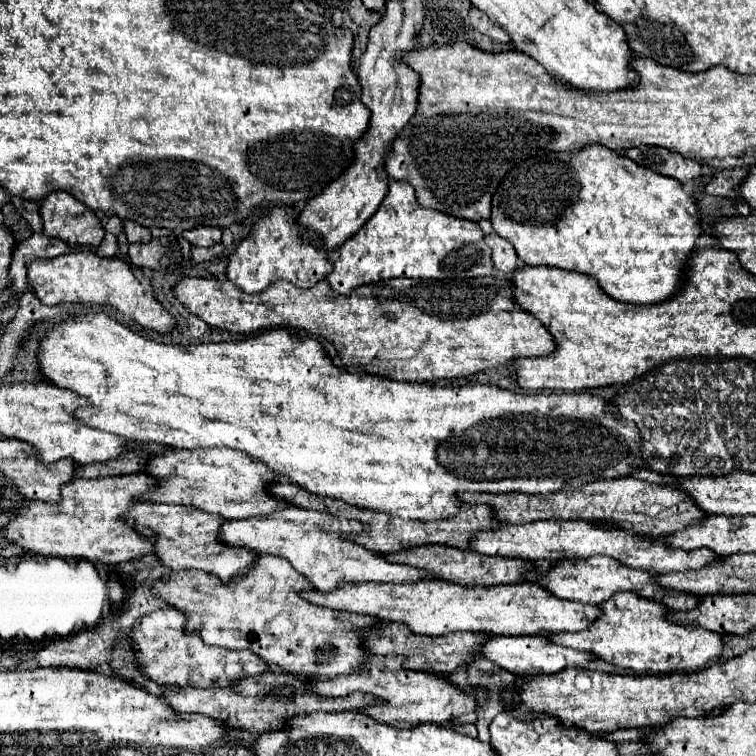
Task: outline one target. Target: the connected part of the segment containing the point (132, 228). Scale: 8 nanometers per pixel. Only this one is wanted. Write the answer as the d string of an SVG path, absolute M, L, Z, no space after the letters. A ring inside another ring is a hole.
M125 221L125 235L129 243L149 243L151 241L151 231L135 221Z

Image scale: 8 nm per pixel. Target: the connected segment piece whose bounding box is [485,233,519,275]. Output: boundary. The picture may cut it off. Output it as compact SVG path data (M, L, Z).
M495 233L485 235L485 241L493 249L495 267L505 275L513 275L519 269L519 257L517 257L513 245Z

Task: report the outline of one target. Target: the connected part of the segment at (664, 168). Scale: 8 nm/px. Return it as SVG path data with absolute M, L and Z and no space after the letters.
M643 145L643 147L635 147L635 149L623 149L619 153L659 175L673 177L679 183L687 183L701 175L701 165L697 161L687 159L679 153L671 153L665 147Z

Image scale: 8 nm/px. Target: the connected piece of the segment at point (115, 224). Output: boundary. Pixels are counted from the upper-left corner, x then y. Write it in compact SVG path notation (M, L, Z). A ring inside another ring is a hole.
M105 215L103 221L101 221L101 225L103 225L105 231L109 231L109 233L113 233L113 235L123 233L123 221L121 221L119 217L113 217L113 215L109 217L109 215Z

